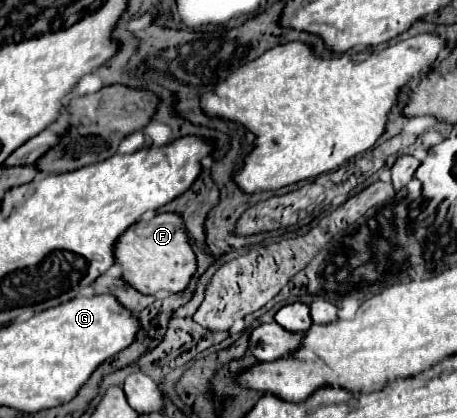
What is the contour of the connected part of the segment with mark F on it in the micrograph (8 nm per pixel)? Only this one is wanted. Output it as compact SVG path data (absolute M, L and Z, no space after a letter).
M157 214L139 218L129 226L113 248L115 262L121 266L121 278L141 294L157 294L157 290L181 292L195 274L195 254L187 240L187 230L177 214Z

